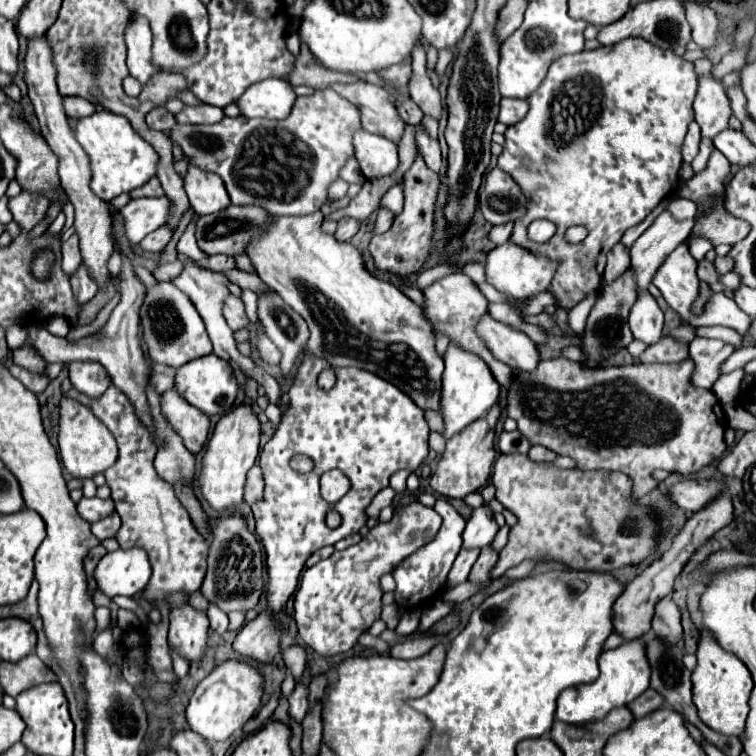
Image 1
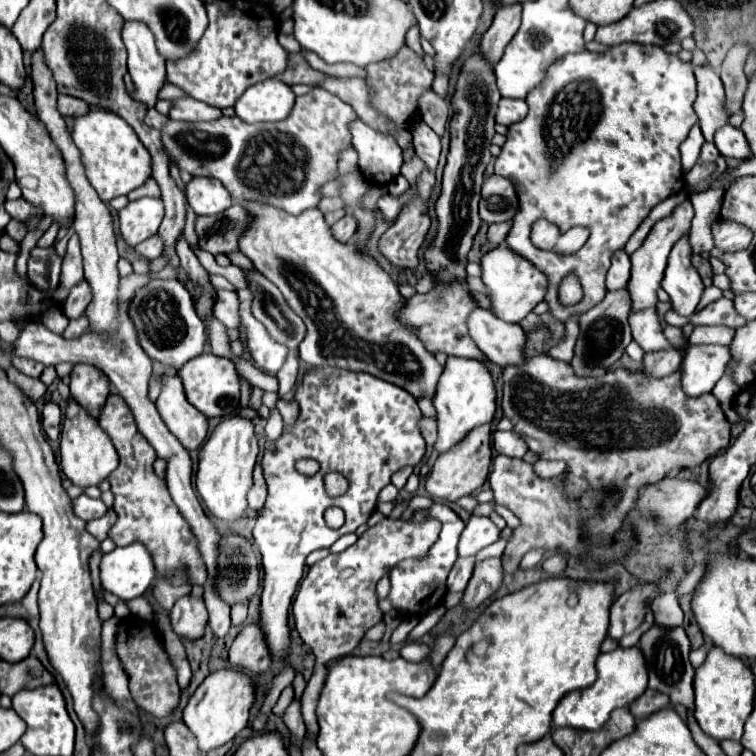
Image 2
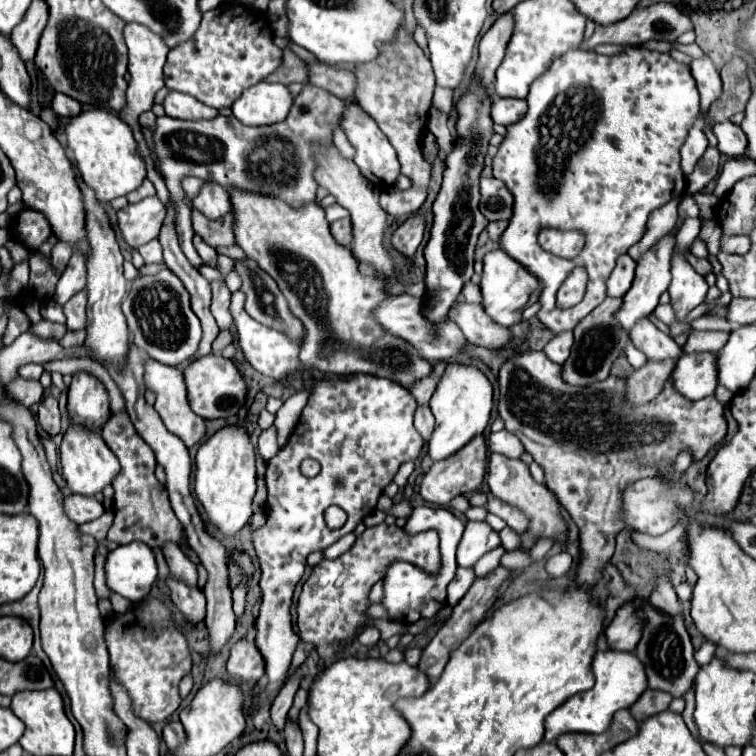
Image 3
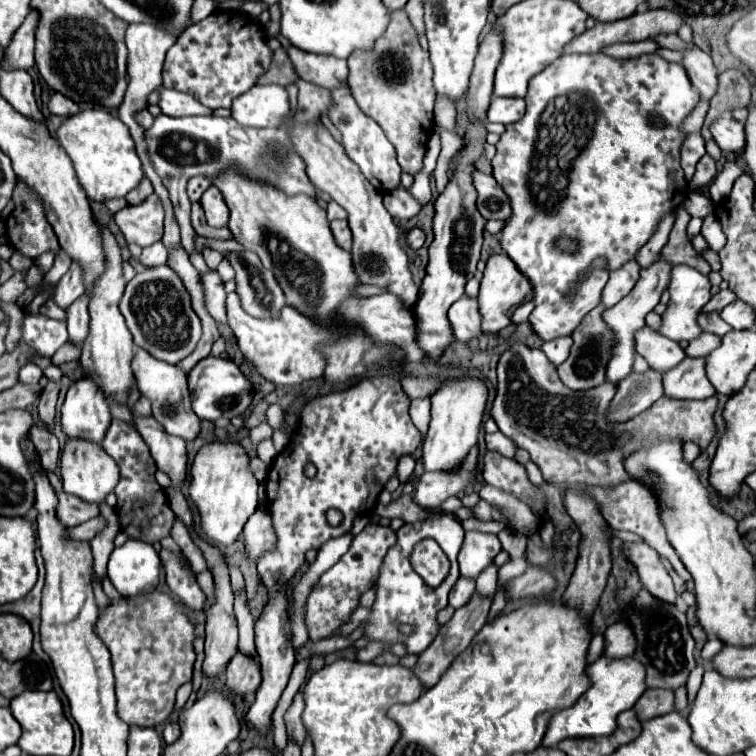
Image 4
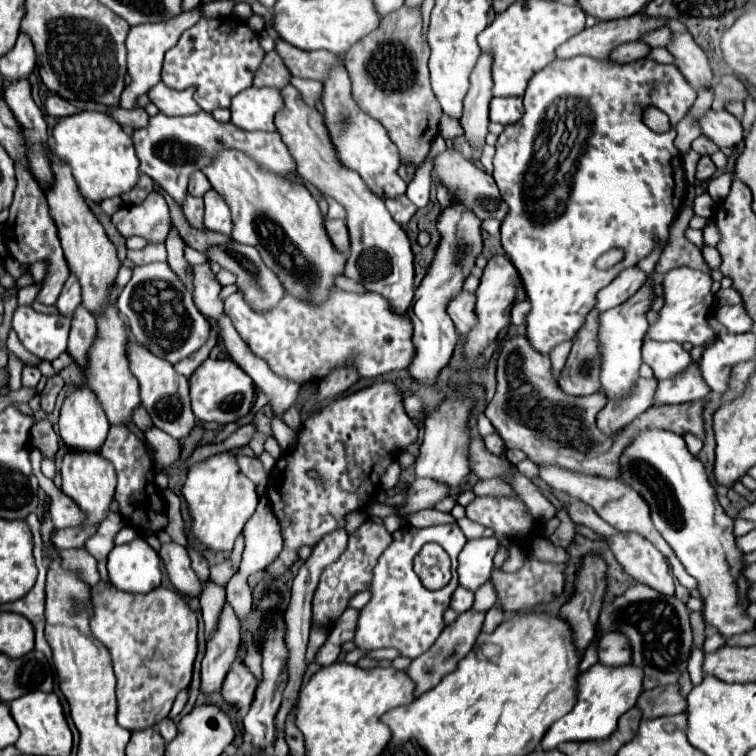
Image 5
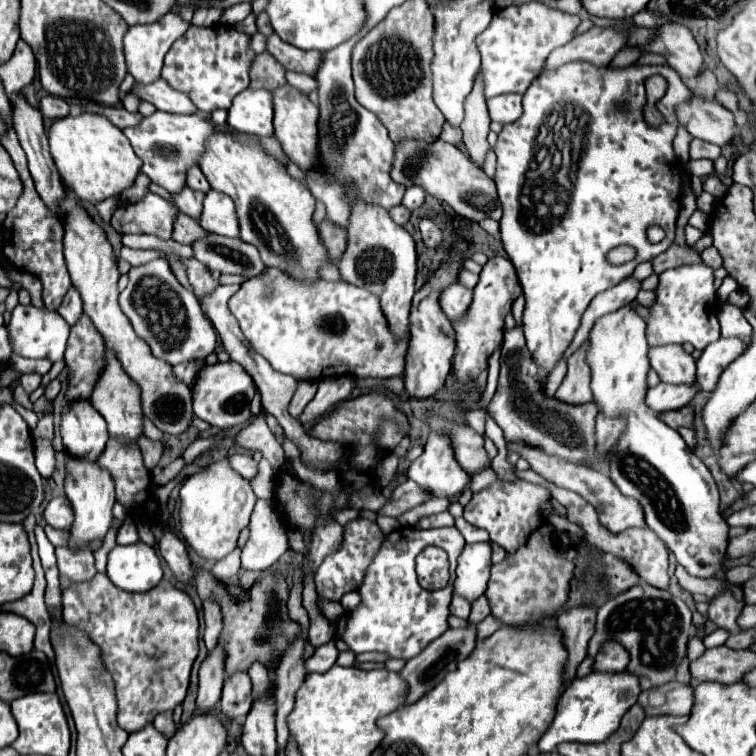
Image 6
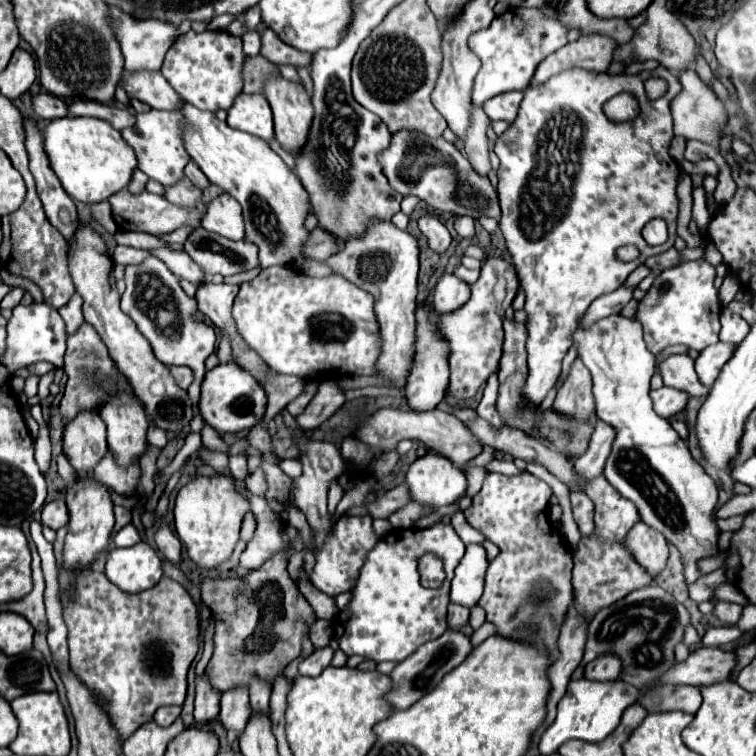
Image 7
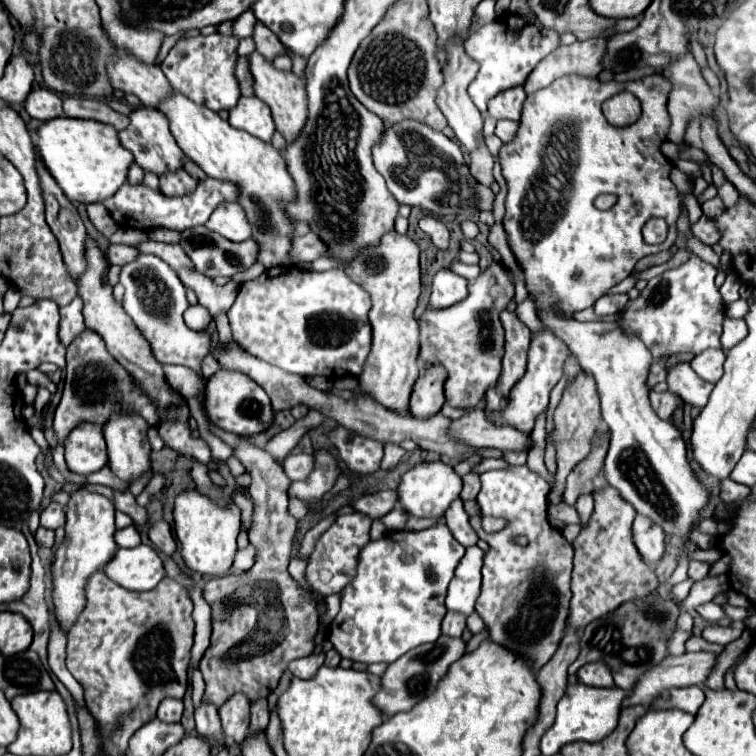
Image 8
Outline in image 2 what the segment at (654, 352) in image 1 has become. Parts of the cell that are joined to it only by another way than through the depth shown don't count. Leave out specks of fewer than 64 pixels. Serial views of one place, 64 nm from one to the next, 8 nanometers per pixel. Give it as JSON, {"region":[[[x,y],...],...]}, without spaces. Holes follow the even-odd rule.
{"region":[[[672,348],[672,352],[656,352],[656,354],[646,354],[642,370],[654,378],[668,376],[680,368],[682,352]]]}

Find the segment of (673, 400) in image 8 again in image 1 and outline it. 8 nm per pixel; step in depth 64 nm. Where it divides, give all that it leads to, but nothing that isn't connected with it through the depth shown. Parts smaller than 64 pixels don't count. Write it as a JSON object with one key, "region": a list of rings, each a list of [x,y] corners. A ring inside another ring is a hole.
{"region":[[[694,338],[690,342],[690,360],[694,362],[690,384],[694,388],[710,390],[714,382],[720,378],[720,366],[728,360],[732,352],[734,352],[734,346],[722,340]]]}

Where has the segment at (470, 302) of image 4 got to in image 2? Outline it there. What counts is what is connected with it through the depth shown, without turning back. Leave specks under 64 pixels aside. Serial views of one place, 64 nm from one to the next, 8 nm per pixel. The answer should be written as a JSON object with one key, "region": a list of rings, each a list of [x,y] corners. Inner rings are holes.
{"region":[[[474,308],[466,318],[468,334],[476,346],[498,366],[520,364],[524,360],[524,330],[518,324],[504,324],[484,308]]]}

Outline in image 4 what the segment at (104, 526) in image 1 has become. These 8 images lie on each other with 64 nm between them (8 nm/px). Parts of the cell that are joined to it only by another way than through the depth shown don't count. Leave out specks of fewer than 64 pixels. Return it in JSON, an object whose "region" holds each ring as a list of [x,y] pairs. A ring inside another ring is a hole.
{"region":[[[96,516],[96,518],[92,518],[92,520],[88,520],[88,522],[80,524],[80,526],[68,528],[66,536],[68,536],[70,540],[76,540],[76,542],[88,542],[88,540],[92,540],[102,528],[104,528],[104,520],[102,520],[100,516]]]}

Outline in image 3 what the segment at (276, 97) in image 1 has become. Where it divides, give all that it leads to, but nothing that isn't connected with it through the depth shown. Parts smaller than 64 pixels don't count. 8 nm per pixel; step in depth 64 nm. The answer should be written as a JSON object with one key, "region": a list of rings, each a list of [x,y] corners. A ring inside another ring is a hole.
{"region":[[[258,82],[232,104],[232,112],[246,126],[266,126],[282,122],[290,106],[292,96],[284,84]]]}

